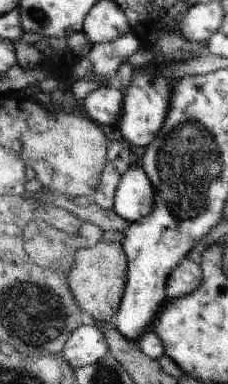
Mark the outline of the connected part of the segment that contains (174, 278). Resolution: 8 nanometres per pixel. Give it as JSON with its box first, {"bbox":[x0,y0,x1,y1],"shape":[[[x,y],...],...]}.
{"bbox":[165,256,202,301],"shape":[[[186,256],[167,277],[165,285],[167,301],[191,294],[199,288],[201,281],[202,268]]]}

